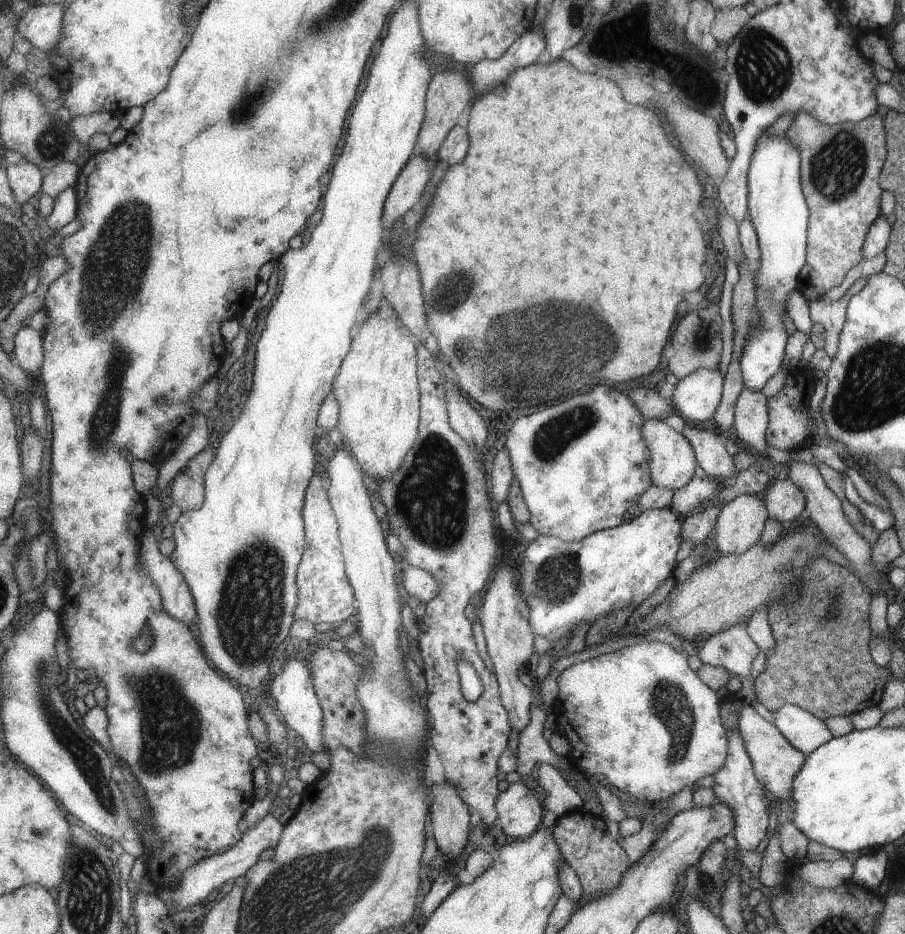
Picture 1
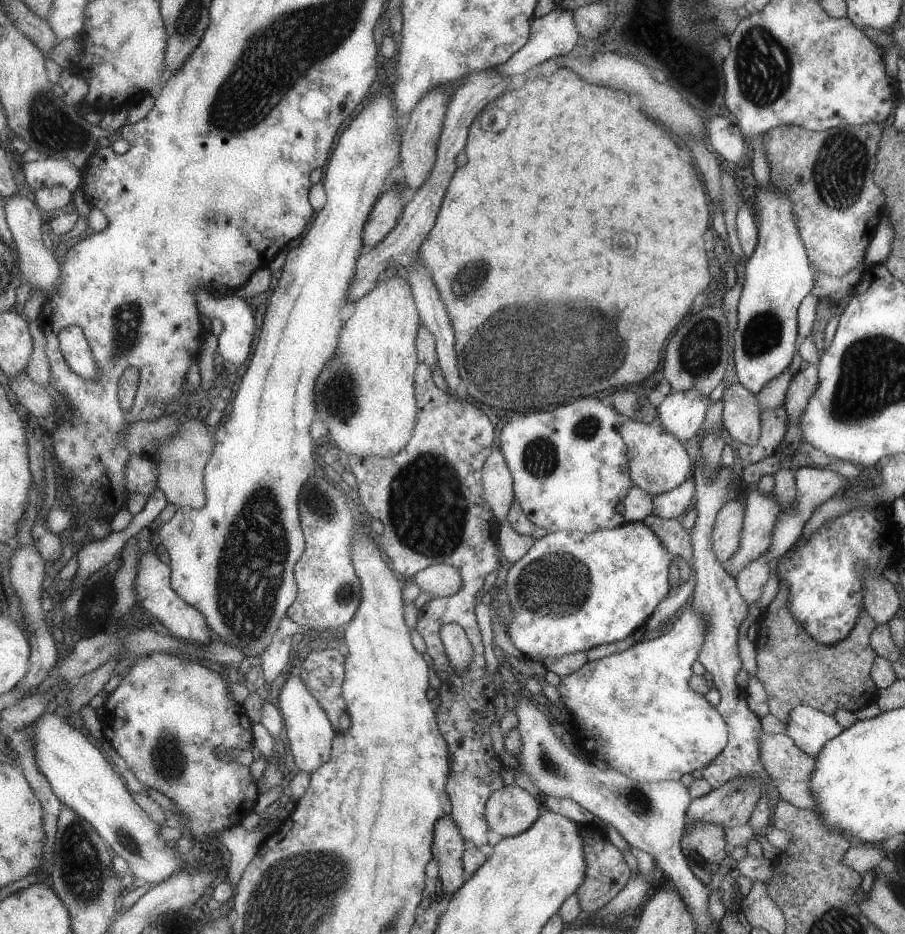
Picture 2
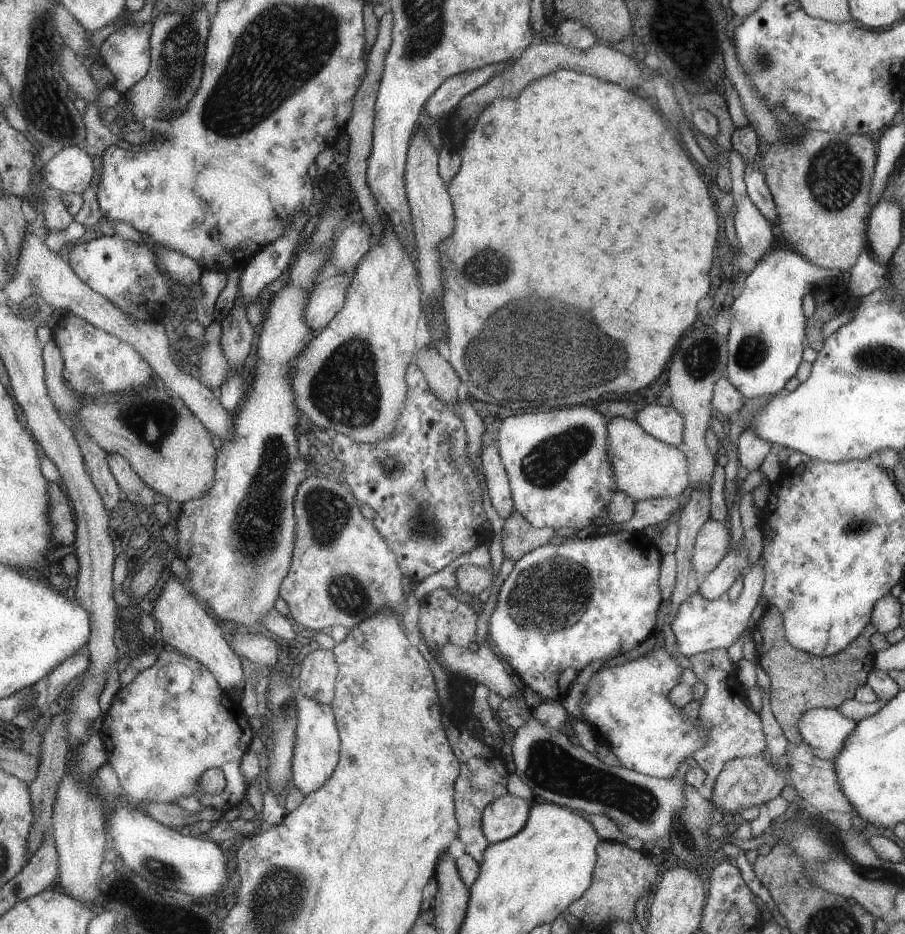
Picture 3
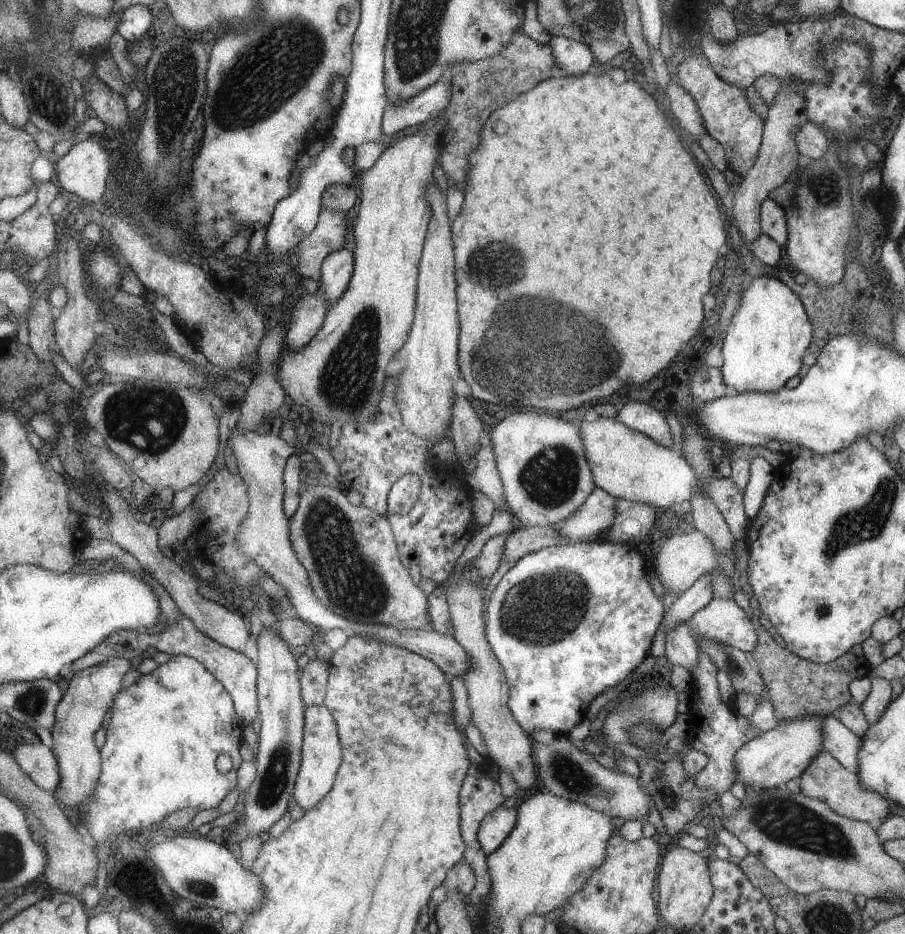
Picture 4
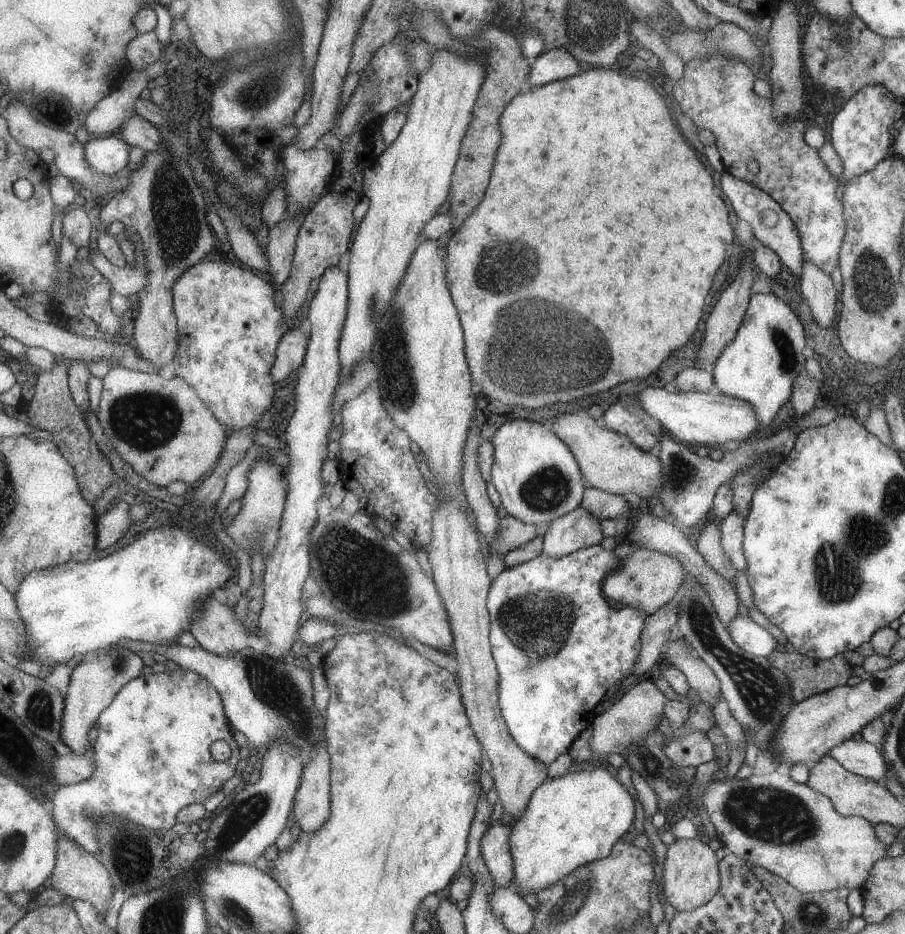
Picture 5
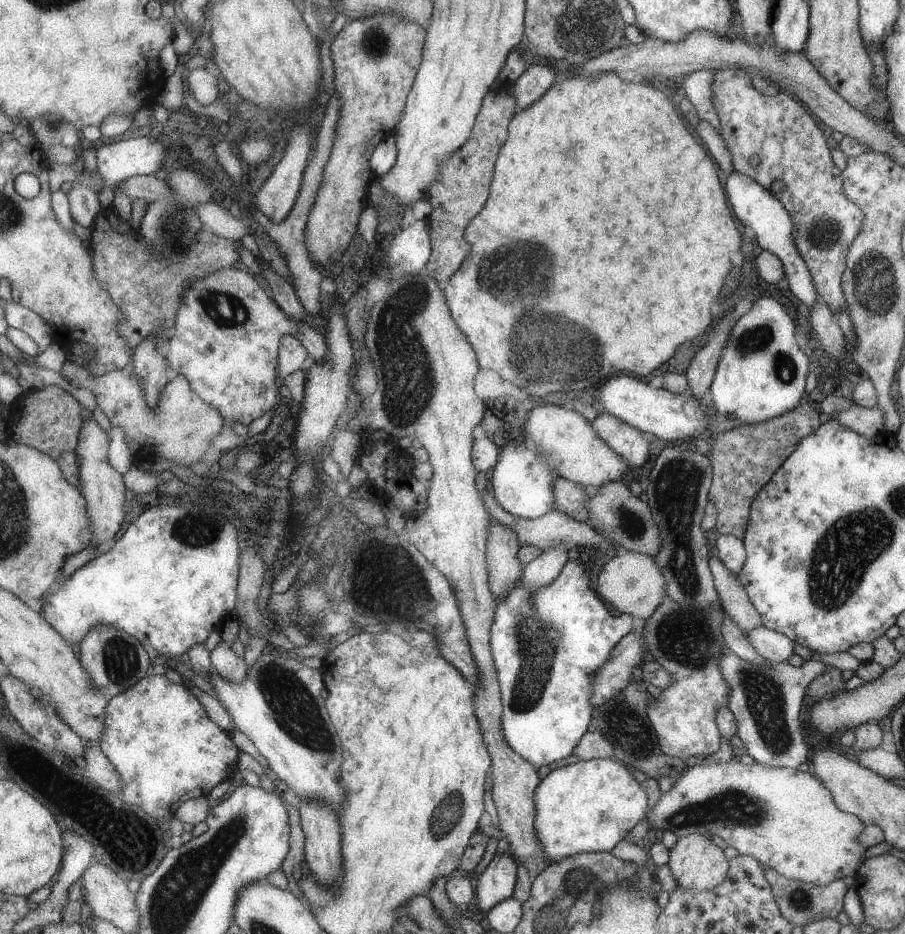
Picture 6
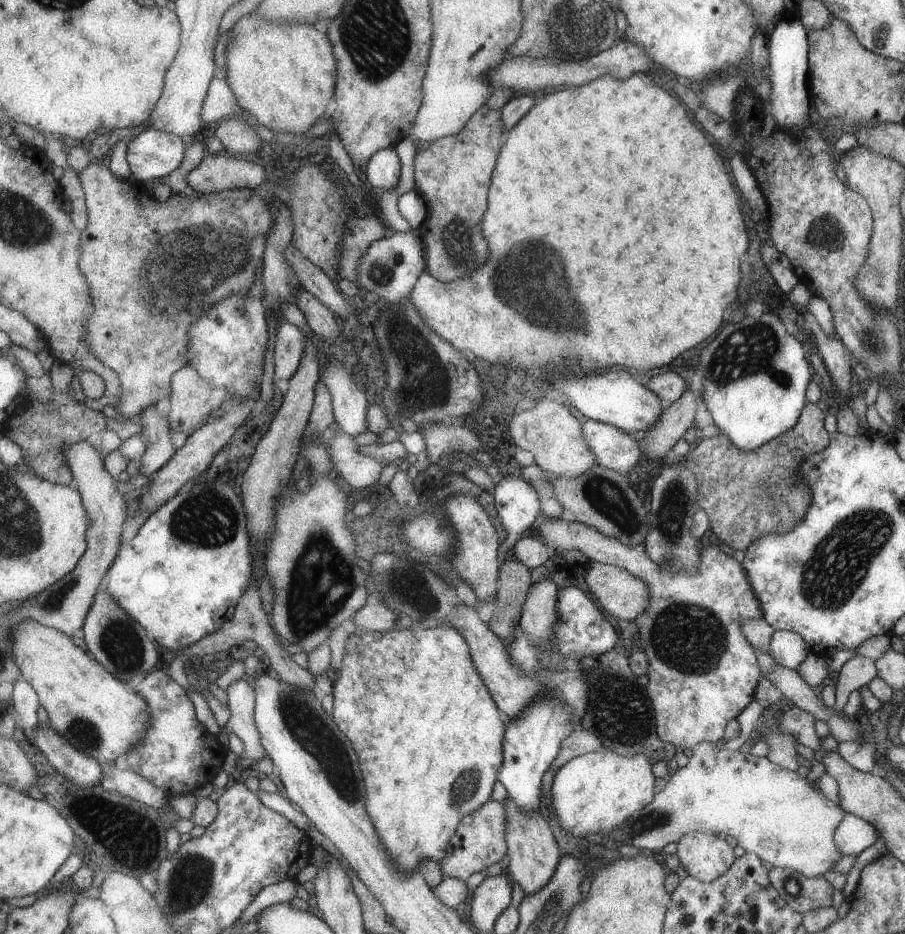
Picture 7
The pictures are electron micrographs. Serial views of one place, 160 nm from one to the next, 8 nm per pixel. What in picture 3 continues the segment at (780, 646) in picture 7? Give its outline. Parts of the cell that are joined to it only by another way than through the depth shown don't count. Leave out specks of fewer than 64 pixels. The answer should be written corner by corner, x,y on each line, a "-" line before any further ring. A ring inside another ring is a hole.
760,556
751,567
747,568
743,576
742,591
734,602
730,602
726,595
707,600
700,595
699,591
693,592
681,602
671,622
672,633
676,640
675,648
679,654
689,658
695,653
702,653
709,649
727,649
731,646
746,628
747,619
759,598
764,581
763,565
764,558

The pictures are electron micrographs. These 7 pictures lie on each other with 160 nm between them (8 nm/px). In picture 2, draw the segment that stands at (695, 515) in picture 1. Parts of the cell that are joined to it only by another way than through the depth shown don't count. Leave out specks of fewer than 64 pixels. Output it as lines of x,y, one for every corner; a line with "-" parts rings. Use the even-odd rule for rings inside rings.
651,514
647,515
642,521
651,528
655,536
659,537
667,552
670,552
673,556
682,557
686,560
688,567
692,568
694,558
690,531
686,531
681,527
680,519
665,520

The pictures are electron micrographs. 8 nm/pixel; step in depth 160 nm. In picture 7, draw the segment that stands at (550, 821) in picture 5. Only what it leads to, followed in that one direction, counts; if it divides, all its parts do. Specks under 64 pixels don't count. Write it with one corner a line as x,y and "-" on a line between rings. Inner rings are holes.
601,746
596,751
585,753
563,763
554,773
549,790
549,811
554,813
561,830
578,837
584,843
585,834
609,835
631,815
641,811
653,796
653,774
645,755
624,757

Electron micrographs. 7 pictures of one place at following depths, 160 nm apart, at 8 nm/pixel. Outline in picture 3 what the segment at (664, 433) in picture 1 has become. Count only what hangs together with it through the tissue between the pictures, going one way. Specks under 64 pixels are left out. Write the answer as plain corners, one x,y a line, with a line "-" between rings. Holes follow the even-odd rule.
615,417
607,424
608,455
615,476
615,491
625,491
635,501
650,498
680,497
689,484
686,457
677,447
656,439
635,420

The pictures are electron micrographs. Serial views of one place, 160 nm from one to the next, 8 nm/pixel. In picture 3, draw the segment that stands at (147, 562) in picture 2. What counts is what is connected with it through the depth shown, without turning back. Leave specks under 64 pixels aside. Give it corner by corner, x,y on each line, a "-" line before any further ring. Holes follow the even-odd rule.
171,577
165,582
163,592
153,608
153,618
160,622
163,640
167,644
210,668
219,684
231,696
242,695
243,688
245,688
245,670
243,670
241,657
234,651
230,642
225,640
223,630
217,621
207,614
204,605
193,596
184,581
181,582
179,578

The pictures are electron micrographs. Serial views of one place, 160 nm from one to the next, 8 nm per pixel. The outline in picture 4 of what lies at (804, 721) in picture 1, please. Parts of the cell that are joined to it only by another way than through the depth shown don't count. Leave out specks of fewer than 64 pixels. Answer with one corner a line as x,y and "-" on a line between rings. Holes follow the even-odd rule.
833,714
822,718
822,750
831,754
851,773
858,769
859,737

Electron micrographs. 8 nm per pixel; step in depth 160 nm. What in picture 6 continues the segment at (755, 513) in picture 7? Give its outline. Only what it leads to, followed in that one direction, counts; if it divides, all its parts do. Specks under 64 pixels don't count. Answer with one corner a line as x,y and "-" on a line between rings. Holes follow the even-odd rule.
803,402
784,412
783,416
754,425
742,424
717,434
711,452
705,456
712,468
708,502
717,509
714,528
719,535
731,535
742,540
749,519
749,506
754,496
794,451
799,439
820,425
818,414
809,404

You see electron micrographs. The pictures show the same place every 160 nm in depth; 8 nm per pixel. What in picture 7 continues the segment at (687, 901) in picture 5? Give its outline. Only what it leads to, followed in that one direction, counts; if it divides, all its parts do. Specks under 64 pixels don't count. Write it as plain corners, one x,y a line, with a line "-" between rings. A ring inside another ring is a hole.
686,832
676,842
675,854
688,876
702,883
718,879
733,863
733,850
713,833

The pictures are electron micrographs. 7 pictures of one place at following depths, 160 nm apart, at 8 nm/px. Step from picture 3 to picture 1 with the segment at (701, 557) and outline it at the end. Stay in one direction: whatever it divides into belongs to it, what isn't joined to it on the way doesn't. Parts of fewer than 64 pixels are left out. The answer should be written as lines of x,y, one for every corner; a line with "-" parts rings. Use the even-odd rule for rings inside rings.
738,494
720,508
711,534
719,552
741,554
758,542
768,510
755,494

